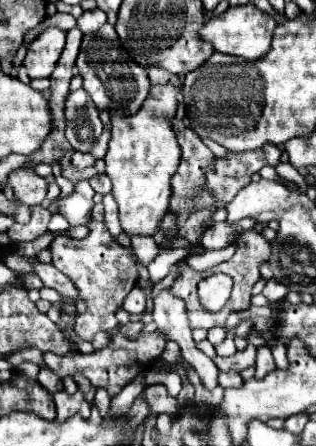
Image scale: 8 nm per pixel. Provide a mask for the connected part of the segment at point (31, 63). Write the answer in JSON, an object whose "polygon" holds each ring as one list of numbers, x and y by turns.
{"polygon":[[48,27,46,31,42,31,28,47,26,59,24,59,24,67,28,71,28,75,32,79,36,77,50,77,56,61,64,49,66,43,66,33,58,27]]}

